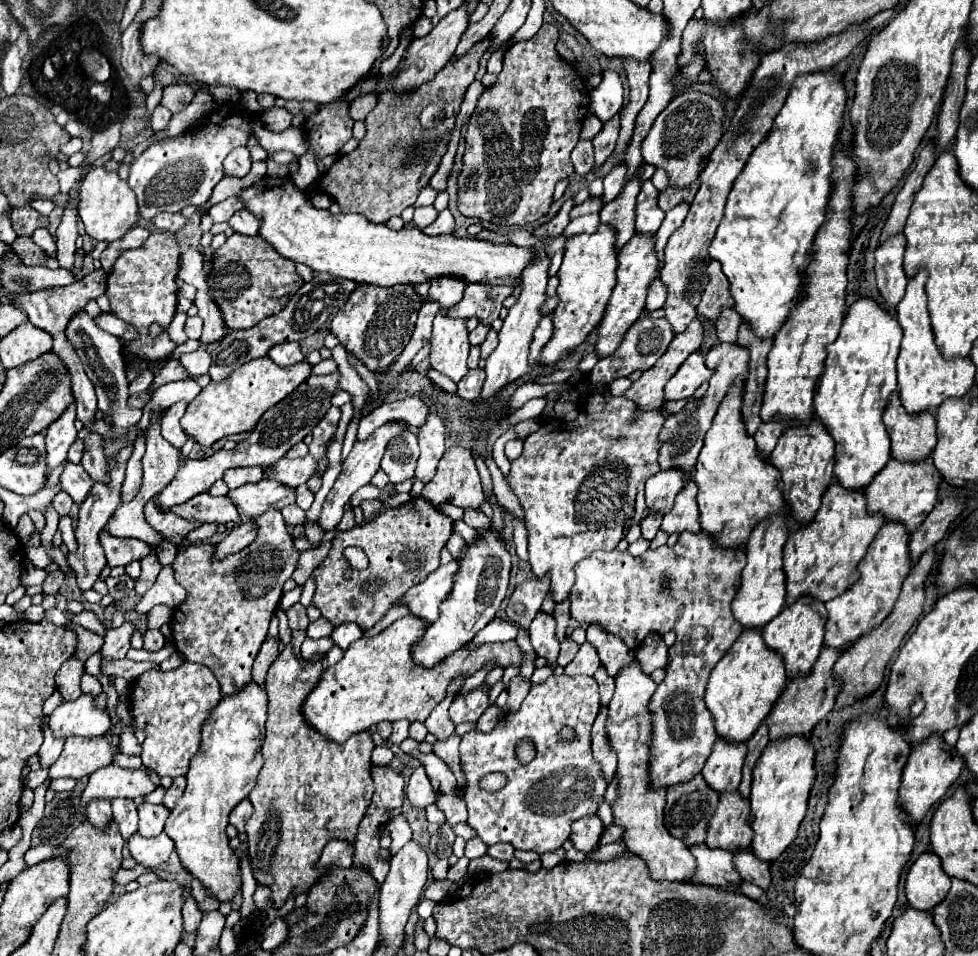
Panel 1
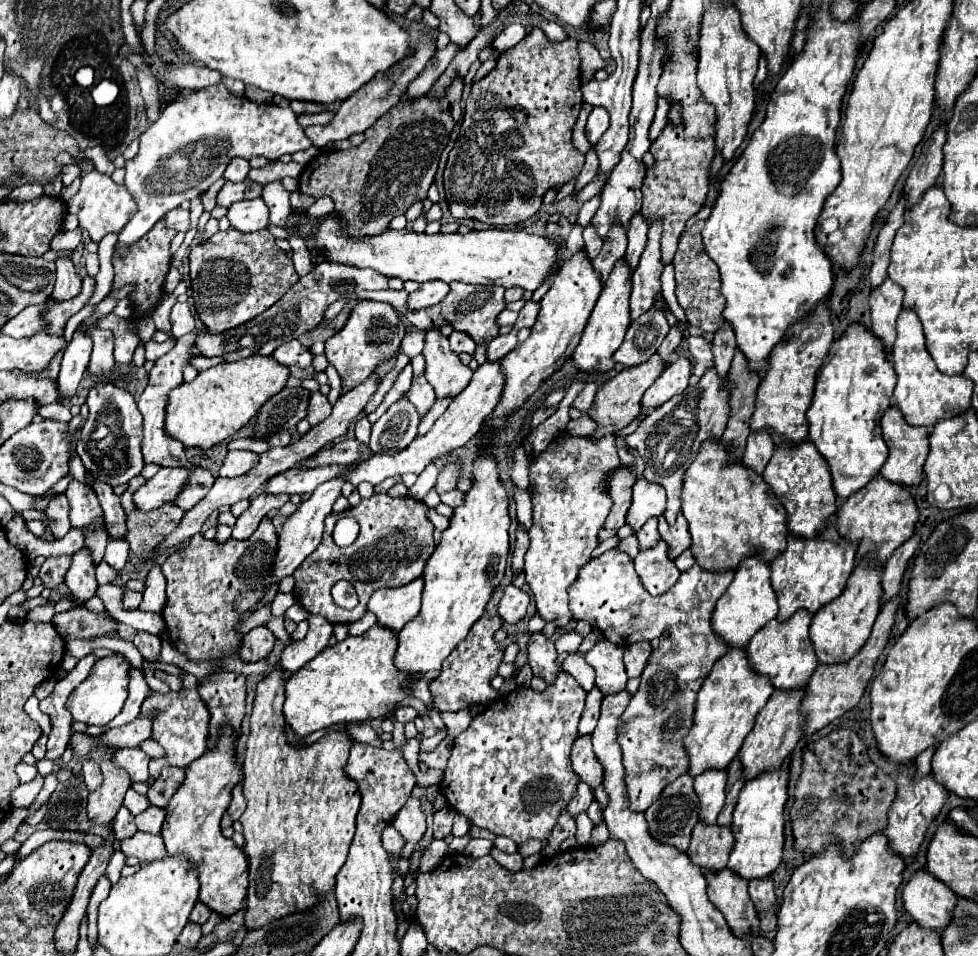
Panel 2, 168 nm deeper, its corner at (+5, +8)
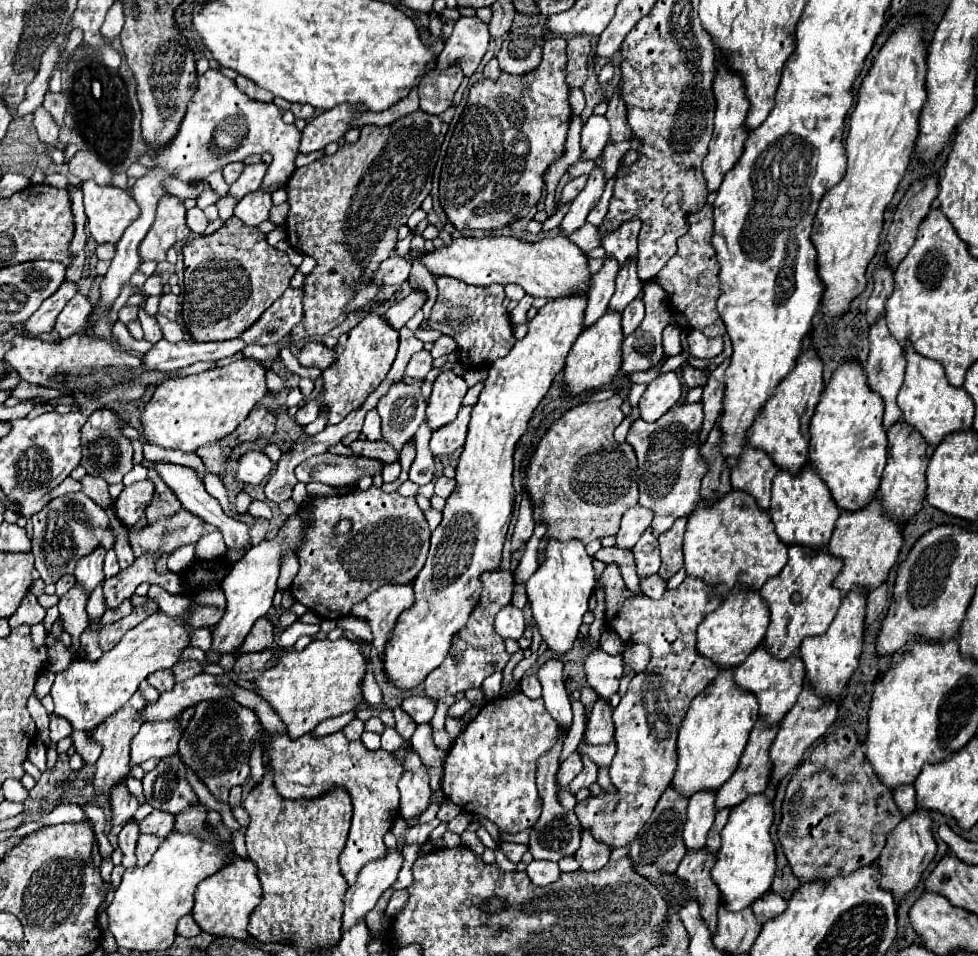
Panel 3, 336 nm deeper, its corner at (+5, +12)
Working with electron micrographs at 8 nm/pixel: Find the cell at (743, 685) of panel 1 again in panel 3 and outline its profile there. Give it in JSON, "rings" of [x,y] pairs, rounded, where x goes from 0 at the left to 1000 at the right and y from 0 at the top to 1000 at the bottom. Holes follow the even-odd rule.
{"rings":[[[737,700],[727,712],[727,719],[707,733],[707,740],[702,742],[702,748],[696,756],[692,771],[694,800],[686,817],[694,829],[704,834],[717,825],[735,825],[752,806],[774,750],[776,735],[772,727],[752,719],[749,700]]]}

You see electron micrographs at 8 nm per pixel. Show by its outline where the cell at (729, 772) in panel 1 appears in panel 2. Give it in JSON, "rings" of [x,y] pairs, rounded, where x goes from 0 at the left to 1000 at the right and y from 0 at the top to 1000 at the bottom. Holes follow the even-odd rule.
{"rings":[[[723,806],[711,815],[711,829],[717,840],[715,859],[721,863],[729,863],[735,848],[741,840],[741,819],[743,806]]]}

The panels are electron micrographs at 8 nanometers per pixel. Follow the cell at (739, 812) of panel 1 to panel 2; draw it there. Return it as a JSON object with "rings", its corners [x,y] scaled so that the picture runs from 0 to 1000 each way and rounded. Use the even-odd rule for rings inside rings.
{"rings":[[[715,861],[709,867],[707,884],[702,888],[702,894],[711,907],[717,909],[717,913],[733,913],[741,909],[747,886],[749,886],[747,865],[715,865]]]}

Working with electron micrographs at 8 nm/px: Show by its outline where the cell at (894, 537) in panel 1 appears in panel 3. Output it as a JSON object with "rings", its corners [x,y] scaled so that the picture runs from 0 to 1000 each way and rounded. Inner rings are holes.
{"rings":[[[868,618],[842,664],[825,666],[819,673],[817,685],[823,694],[823,712],[844,729],[858,729],[872,702],[876,700],[876,691],[882,677],[882,660],[884,660],[884,635],[887,635],[887,620],[884,618]]]}

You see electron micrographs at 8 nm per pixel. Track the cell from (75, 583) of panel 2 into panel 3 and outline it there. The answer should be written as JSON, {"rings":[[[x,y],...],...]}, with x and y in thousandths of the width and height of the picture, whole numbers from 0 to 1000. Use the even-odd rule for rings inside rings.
{"rings":[[[77,614],[71,616],[58,631],[60,635],[60,643],[64,647],[64,656],[69,662],[73,662],[75,666],[75,679],[79,679],[81,675],[81,664],[87,660],[89,656],[89,639],[87,639],[87,633],[89,633],[89,618],[85,618],[83,614]]]}

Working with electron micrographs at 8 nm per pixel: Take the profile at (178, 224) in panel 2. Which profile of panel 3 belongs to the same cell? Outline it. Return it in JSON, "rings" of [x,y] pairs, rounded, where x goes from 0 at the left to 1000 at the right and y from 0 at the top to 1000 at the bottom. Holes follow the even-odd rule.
{"rings":[[[203,217],[191,219],[189,231],[191,231],[191,237],[193,237],[197,244],[201,244],[201,246],[208,246],[210,240],[212,240],[212,235],[210,235],[210,225],[208,225],[208,221],[206,221]]]}

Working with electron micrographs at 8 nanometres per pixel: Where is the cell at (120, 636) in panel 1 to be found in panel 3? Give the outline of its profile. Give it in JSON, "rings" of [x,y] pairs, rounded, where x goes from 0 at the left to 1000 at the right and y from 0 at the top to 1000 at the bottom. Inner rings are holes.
{"rings":[[[52,746],[50,752],[52,752],[52,760],[50,760],[50,765],[52,765],[52,773],[54,773],[56,777],[62,775],[64,771],[69,771],[69,769],[75,767],[73,758],[69,756],[69,752],[60,752],[60,748],[56,748],[56,746]]]}

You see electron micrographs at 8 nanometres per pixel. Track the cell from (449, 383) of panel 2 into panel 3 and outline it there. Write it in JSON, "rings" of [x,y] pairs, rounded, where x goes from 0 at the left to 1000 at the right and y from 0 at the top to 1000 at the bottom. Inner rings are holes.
{"rings":[[[459,386],[447,392],[443,401],[441,419],[437,424],[437,440],[441,445],[441,451],[461,442],[467,436],[467,430],[478,409],[480,409],[480,403],[471,392],[465,392]]]}

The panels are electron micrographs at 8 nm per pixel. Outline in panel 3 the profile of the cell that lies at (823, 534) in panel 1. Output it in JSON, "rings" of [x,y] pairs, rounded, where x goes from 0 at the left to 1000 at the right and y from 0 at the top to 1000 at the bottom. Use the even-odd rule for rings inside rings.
{"rings":[[[823,570],[807,572],[807,587],[797,601],[784,606],[778,614],[778,622],[786,633],[788,652],[780,675],[797,689],[807,687],[817,681],[817,675],[827,664],[842,664],[850,654],[862,620],[856,616],[854,604],[858,601],[862,589],[858,583],[848,581],[846,574],[829,574]]]}

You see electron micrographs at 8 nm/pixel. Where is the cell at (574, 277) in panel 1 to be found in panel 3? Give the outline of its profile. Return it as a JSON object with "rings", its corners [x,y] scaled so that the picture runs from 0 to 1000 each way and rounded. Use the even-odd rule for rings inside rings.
{"rings":[[[600,306],[596,309],[578,309],[576,313],[561,313],[557,321],[539,338],[541,346],[531,355],[525,365],[514,373],[502,380],[496,405],[490,413],[490,419],[482,432],[478,461],[467,484],[467,509],[459,518],[457,528],[453,530],[453,545],[441,560],[441,574],[435,593],[422,608],[424,612],[424,631],[412,639],[406,647],[404,658],[394,675],[394,704],[400,714],[410,721],[426,719],[453,689],[459,685],[463,664],[475,656],[482,639],[488,633],[492,622],[492,601],[496,597],[508,597],[512,593],[512,576],[525,535],[525,472],[531,457],[537,453],[539,442],[551,424],[551,419],[561,409],[567,392],[576,388],[580,369],[584,367],[588,355],[596,346],[596,321],[600,321]]]}

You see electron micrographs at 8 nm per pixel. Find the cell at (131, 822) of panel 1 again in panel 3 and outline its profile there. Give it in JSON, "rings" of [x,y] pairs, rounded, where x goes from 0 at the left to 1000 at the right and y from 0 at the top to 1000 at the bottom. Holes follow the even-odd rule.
{"rings":[[[136,857],[126,863],[126,867],[120,876],[122,876],[122,888],[126,890],[126,907],[136,907],[140,903],[138,882],[140,882],[140,876],[142,876],[142,867],[140,869],[136,867]]]}

